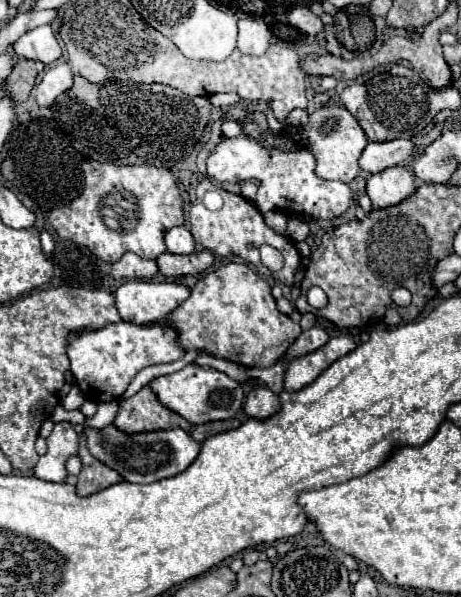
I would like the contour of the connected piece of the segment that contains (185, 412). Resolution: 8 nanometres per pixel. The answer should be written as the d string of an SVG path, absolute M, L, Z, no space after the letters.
M194 363L186 365L182 371L152 379L148 387L156 393L158 401L164 407L182 415L192 425L232 419L242 409L242 401L244 401L244 391L238 381L230 379L226 373L220 373L212 367L198 367Z

